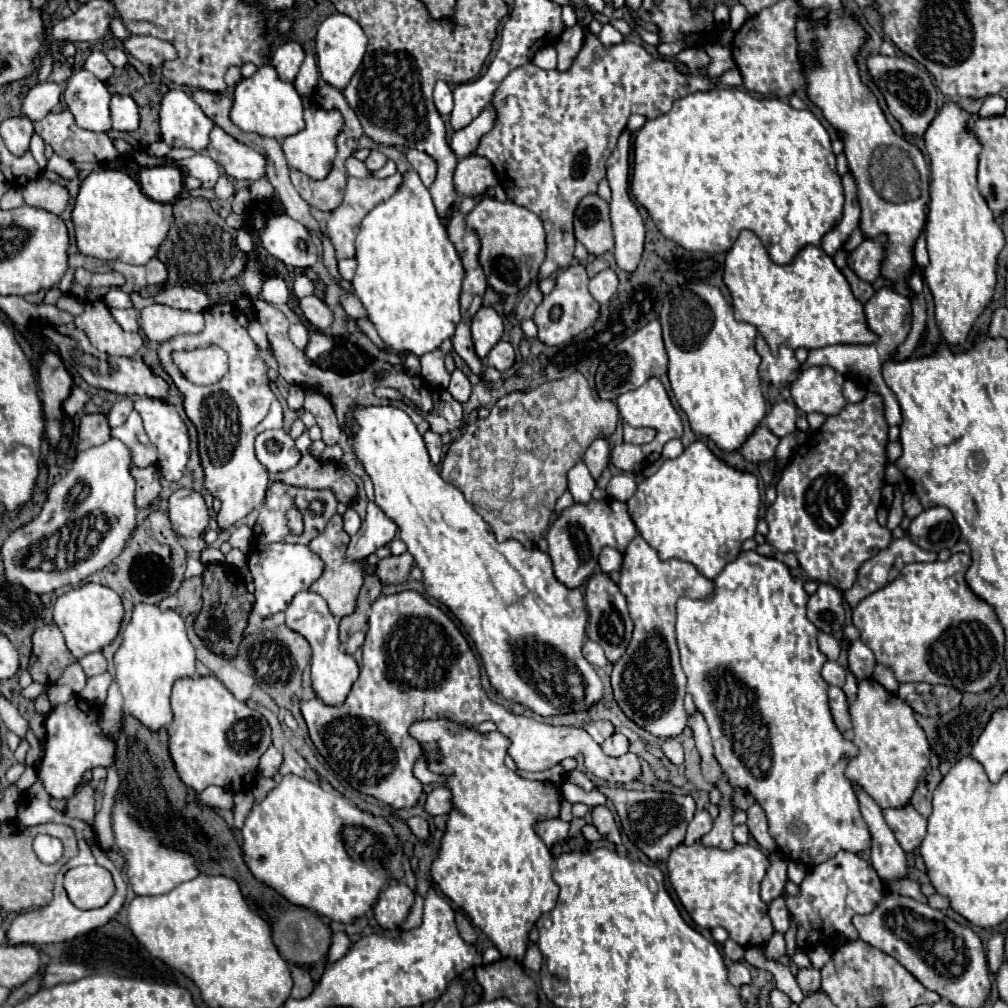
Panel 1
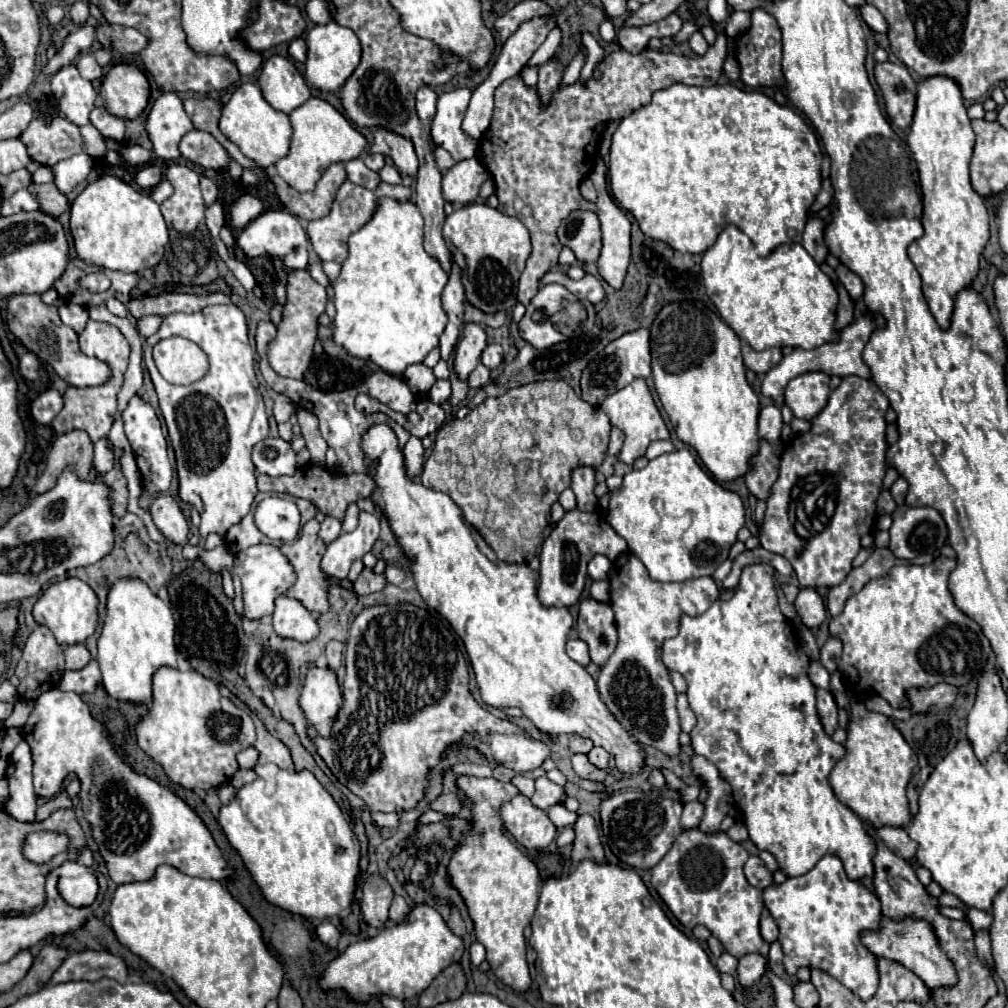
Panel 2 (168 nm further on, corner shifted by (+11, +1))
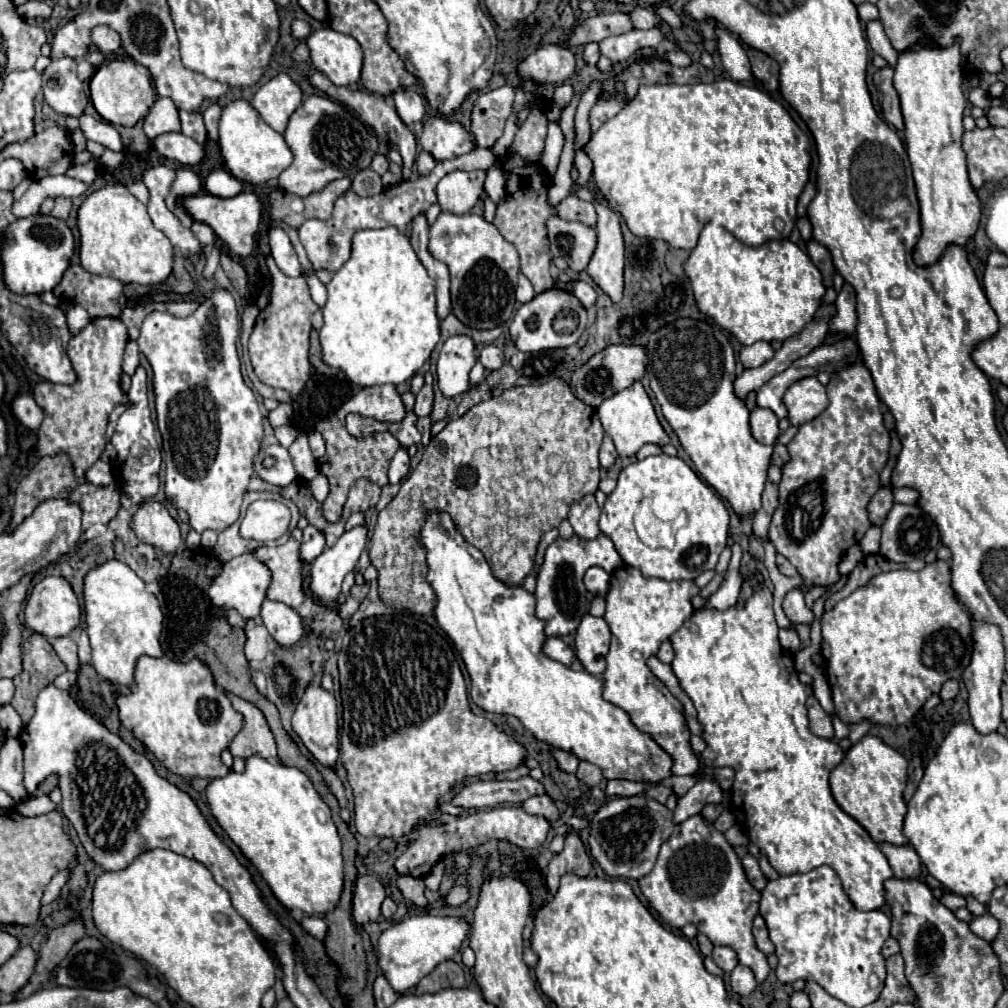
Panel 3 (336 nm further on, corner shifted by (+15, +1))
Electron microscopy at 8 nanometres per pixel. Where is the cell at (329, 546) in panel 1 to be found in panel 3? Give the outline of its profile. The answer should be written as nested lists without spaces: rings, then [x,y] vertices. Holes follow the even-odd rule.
[[[294,529],[288,543],[284,545],[262,545],[254,555],[268,565],[272,571],[272,587],[268,589],[268,599],[282,601],[292,609],[298,609],[306,601],[302,589],[302,559],[300,559],[302,531]]]

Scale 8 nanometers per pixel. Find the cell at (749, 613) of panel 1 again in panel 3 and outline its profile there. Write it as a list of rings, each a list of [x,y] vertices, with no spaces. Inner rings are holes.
[[[758,583],[754,587],[754,593],[746,599],[744,605],[734,605],[726,611],[718,611],[718,609],[700,609],[700,611],[694,611],[690,619],[684,621],[684,625],[670,637],[670,643],[674,647],[674,661],[670,663],[672,665],[672,671],[674,675],[678,677],[682,689],[688,693],[688,697],[694,701],[694,707],[698,711],[698,723],[702,725],[702,739],[706,741],[706,749],[700,753],[700,761],[706,765],[706,767],[732,767],[734,769],[734,785],[732,785],[732,791],[730,791],[730,811],[734,813],[736,817],[736,823],[740,827],[744,827],[744,831],[748,831],[748,837],[750,841],[760,849],[760,853],[764,857],[768,857],[770,865],[780,873],[780,875],[792,875],[792,873],[808,873],[810,869],[814,867],[820,867],[820,865],[830,865],[840,881],[842,881],[842,887],[844,891],[848,893],[848,897],[852,899],[852,903],[856,903],[856,907],[860,909],[880,909],[886,899],[884,899],[884,881],[888,877],[892,877],[892,869],[888,865],[888,859],[884,857],[884,853],[878,849],[876,841],[872,841],[872,837],[866,833],[866,829],[854,819],[850,817],[848,813],[844,813],[832,793],[830,793],[830,785],[828,785],[828,775],[830,771],[840,763],[840,759],[844,759],[844,751],[840,745],[832,743],[830,739],[822,739],[818,735],[814,735],[808,727],[808,715],[806,715],[806,699],[810,697],[812,689],[808,685],[802,685],[798,681],[798,675],[796,675],[796,667],[794,667],[794,657],[792,655],[786,655],[782,657],[782,645],[778,641],[778,625],[776,625],[776,619],[774,619],[774,611],[772,611],[772,593],[770,589],[764,585],[764,583]]]

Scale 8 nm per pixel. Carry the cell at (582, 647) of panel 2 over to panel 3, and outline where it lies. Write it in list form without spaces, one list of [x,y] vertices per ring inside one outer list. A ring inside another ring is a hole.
[[[550,637],[546,639],[546,645],[544,645],[544,653],[564,665],[572,665],[576,661],[576,653],[570,645],[566,645],[560,637]]]

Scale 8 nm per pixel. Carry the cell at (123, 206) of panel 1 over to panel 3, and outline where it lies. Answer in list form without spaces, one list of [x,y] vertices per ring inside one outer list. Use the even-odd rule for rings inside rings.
[[[106,185],[92,191],[78,209],[80,263],[88,273],[112,275],[122,283],[152,285],[172,273],[172,243],[158,231],[146,211],[124,185]]]

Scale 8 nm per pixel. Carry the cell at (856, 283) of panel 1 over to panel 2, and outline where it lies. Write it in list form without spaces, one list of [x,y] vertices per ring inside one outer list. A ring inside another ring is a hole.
[[[838,285],[838,295],[840,295],[840,301],[836,307],[836,331],[840,333],[854,319],[854,303],[842,285]]]

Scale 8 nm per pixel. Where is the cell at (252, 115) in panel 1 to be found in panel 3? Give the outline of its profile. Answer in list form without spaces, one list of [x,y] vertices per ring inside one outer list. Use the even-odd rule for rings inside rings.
[[[236,99],[224,107],[220,119],[220,151],[228,171],[238,181],[252,185],[264,185],[270,179],[276,179],[292,163],[292,151],[286,145],[284,135],[274,131],[246,99]]]

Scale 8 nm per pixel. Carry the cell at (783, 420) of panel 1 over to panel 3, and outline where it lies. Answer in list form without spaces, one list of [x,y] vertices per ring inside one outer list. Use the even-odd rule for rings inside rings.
[[[756,407],[750,413],[750,427],[752,427],[752,435],[756,441],[764,443],[764,445],[772,445],[776,443],[780,429],[778,429],[778,417],[770,411],[770,409],[762,409]]]

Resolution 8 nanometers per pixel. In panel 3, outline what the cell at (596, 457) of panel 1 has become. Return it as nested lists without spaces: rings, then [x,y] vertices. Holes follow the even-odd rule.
[[[592,493],[572,501],[568,511],[568,521],[574,527],[576,535],[580,535],[582,539],[594,539],[600,533],[598,519],[600,519],[600,507]]]

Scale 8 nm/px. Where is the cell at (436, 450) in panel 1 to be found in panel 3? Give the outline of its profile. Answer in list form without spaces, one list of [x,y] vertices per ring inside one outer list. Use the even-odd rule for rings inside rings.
[[[400,447],[398,453],[394,455],[394,459],[390,461],[390,471],[388,471],[388,477],[390,477],[390,483],[400,483],[410,471],[410,455],[408,455],[408,449]]]

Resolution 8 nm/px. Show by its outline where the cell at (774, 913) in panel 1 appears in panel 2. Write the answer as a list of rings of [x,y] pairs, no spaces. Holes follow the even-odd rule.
[[[768,909],[762,911],[762,919],[760,919],[760,933],[762,933],[762,939],[766,943],[774,943],[778,939],[778,925],[774,923],[772,915]]]

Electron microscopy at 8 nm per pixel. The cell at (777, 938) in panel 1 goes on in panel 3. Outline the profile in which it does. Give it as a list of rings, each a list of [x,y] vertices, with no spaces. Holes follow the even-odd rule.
[[[740,963],[730,973],[730,985],[732,985],[734,993],[738,993],[738,995],[750,995],[756,989],[758,981],[754,977],[754,971],[750,967],[746,967],[746,965]]]

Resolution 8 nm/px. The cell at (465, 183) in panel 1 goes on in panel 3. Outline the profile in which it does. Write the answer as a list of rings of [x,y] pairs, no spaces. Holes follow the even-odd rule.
[[[452,171],[438,183],[438,203],[448,213],[468,213],[484,189],[486,171]]]

